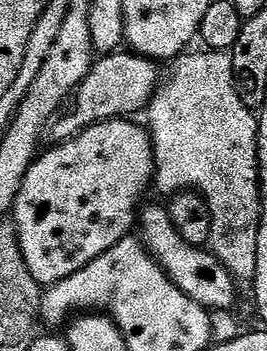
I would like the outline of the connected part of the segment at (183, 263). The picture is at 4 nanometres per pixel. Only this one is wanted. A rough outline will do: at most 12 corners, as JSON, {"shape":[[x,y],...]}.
{"shape":[[167,206],[138,216],[142,242],[170,281],[210,313],[238,284],[211,250],[182,241]]}

